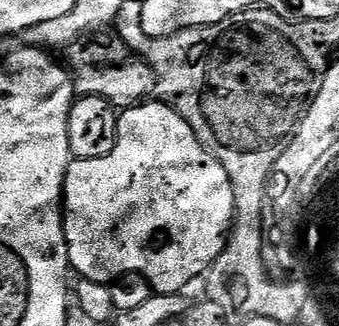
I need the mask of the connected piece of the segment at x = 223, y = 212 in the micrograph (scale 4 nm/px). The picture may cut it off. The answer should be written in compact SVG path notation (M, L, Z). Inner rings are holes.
M151 99L146 103L133 106L132 109L124 109L118 114L118 119L119 134L113 151L109 151L109 155L101 159L72 160L63 180L63 230L67 240L67 259L70 268L74 272L76 269L80 278L103 285L115 281L126 273L139 273L156 293L183 293L190 281L197 280L199 276L200 280L214 266L211 264L219 256L224 256L235 219L233 187L227 169L221 167L218 159L199 142L199 136L193 131L193 127L189 127L189 123L181 114L173 107L164 105L162 100Z

